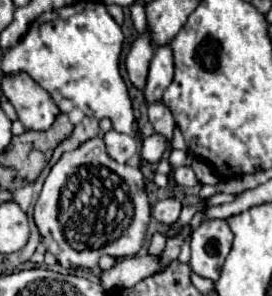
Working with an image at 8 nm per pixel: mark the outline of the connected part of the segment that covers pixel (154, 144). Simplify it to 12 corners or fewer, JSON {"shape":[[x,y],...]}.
{"shape":[[163,137],[143,139],[141,157],[147,163],[157,163],[165,153]]}

